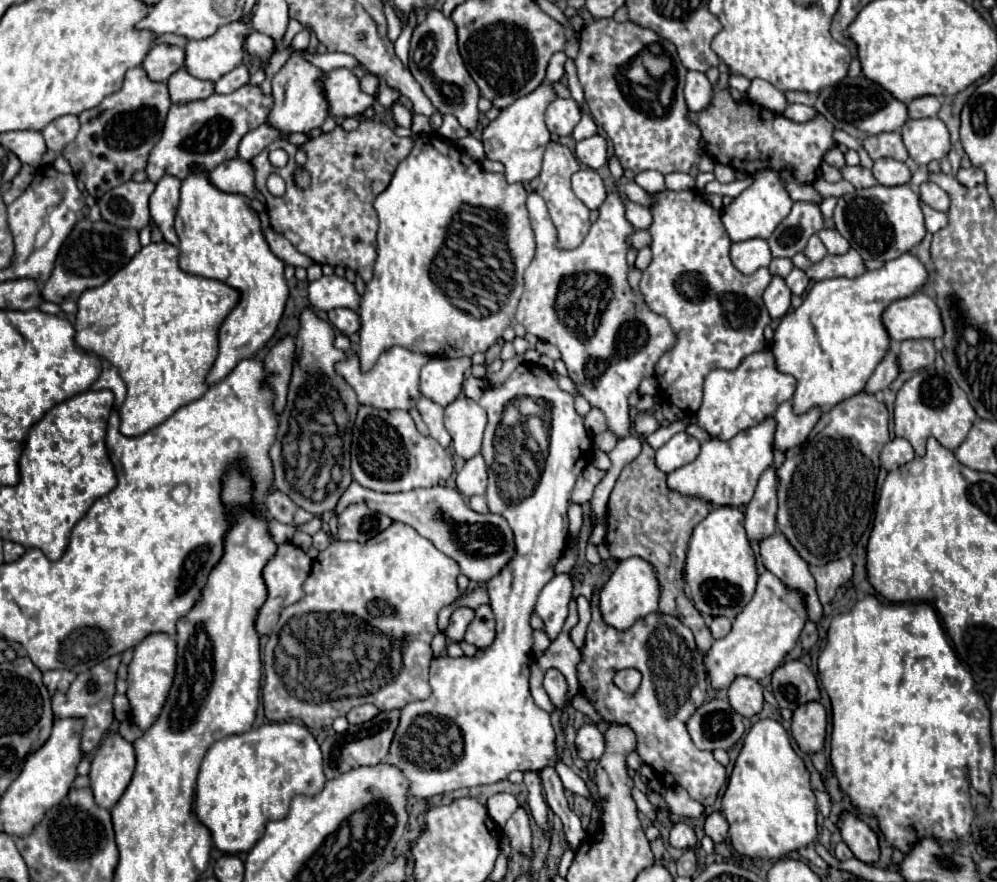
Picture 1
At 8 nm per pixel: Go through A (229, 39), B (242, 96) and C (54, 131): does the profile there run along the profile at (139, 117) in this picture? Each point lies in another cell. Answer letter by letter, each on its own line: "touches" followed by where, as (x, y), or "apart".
A: apart
B: touches (159, 138)
C: touches (75, 136)

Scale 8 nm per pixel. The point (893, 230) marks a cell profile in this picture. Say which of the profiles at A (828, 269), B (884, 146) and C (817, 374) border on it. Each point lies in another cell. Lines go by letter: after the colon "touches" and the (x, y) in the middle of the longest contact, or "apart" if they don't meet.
A: touches (858, 253)
B: apart
C: touches (897, 257)

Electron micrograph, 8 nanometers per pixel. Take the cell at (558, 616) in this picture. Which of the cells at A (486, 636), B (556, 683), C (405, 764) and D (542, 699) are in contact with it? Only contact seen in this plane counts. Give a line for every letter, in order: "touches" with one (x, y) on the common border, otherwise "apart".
A: apart
B: apart
C: touches (541, 590)
D: touches (564, 621)

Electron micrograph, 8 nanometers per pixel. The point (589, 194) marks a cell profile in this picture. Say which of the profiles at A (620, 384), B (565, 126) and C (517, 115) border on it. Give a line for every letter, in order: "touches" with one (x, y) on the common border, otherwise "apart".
A: touches (603, 202)
B: apart
C: apart

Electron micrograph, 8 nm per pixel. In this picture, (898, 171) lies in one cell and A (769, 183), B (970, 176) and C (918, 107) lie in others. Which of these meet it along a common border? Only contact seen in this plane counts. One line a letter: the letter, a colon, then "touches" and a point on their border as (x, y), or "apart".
A: apart
B: apart
C: apart

